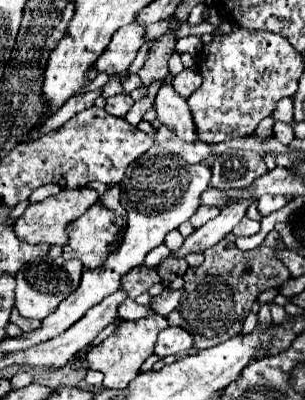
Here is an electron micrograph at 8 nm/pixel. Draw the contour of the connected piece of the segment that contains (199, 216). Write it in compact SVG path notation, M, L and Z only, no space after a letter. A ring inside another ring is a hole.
M201 205L201 207L193 213L193 217L191 217L189 221L191 221L191 225L197 229L197 227L205 225L207 221L215 219L217 215L219 215L219 209L217 209L217 207L207 207L207 205Z

